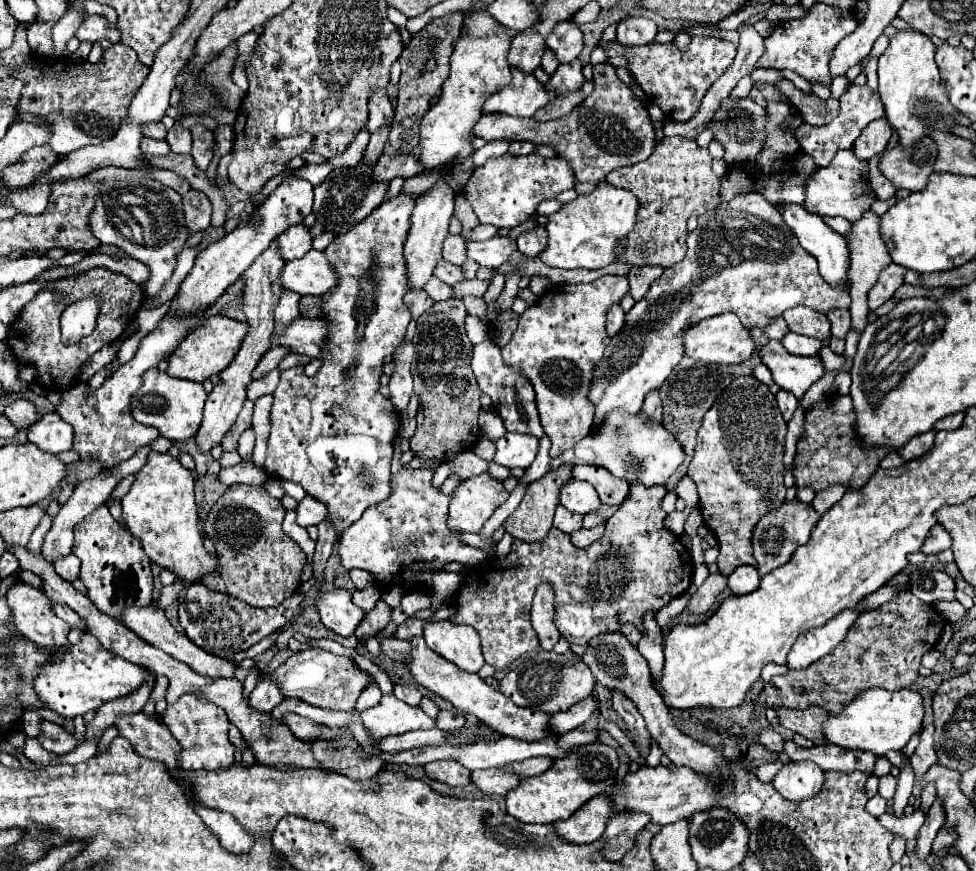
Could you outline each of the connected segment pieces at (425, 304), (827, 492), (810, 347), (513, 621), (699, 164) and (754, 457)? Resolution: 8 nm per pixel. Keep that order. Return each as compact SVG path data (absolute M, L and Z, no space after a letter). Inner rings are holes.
M409 290L405 294L405 304L411 308L411 316L417 318L433 306L433 298L427 296L425 290Z
M831 484L829 488L825 488L825 490L821 490L821 492L817 492L815 494L815 500L813 500L813 508L817 510L817 512L827 512L835 502L839 502L841 500L841 496L845 494L845 486L843 484Z
M789 332L781 344L791 352L791 354L799 354L799 356L815 356L819 354L819 348L821 348L821 342L815 340L815 338L809 338L809 336L801 336L801 334L795 334L795 332Z
M629 484L629 496L607 520L601 540L587 548L571 544L569 536L551 528L541 542L513 542L511 554L499 562L487 558L479 568L471 568L455 596L455 624L469 624L481 638L485 662L495 670L507 670L517 658L539 648L536 632L529 622L529 608L537 584L551 582L555 588L555 624L569 644L589 644L591 638L617 632L621 624L631 622L645 632L645 612L657 612L673 598L685 594L691 584L693 560L683 540L665 526L661 502L667 490L663 486Z
M663 138L649 156L649 160L637 166L625 166L613 170L607 182L617 188L631 190L639 200L637 224L617 244L617 262L629 266L661 266L669 268L683 260L687 218L701 216L719 204L721 180L711 170L711 156L705 148L699 148L693 140Z
M755 376L735 378L703 416L687 476L697 486L699 512L719 540L717 566L723 576L743 564L755 566L749 548L753 524L769 508L777 508L785 500L785 432L787 424L781 418L775 396Z

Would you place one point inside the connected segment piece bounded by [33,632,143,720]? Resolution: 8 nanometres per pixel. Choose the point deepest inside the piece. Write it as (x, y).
(87, 675)

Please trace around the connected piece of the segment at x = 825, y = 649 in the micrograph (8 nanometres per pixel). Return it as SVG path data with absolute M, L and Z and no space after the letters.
M855 604L855 608L847 608L827 624L819 628L811 628L809 632L803 632L789 652L787 666L807 668L809 664L829 654L845 638L845 634L849 632L849 628L859 616L861 616L861 610L859 610L859 604Z

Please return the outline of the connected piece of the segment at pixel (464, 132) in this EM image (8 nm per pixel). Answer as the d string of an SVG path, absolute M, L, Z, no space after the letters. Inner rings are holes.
M477 10L465 16L463 28L465 36L461 36L455 44L451 56L451 72L441 88L439 102L433 104L421 120L419 162L423 166L423 172L433 172L453 162L463 162L473 154L471 138L473 126L481 118L481 106L493 92L497 92L511 80L507 52L513 32L505 32L505 26L493 20L487 10Z

